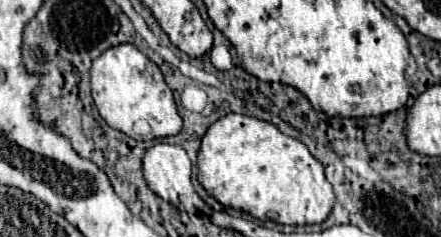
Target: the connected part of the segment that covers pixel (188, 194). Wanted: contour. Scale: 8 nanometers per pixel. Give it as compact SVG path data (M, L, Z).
M156 143L156 145L152 145L146 151L146 155L142 159L142 165L144 165L144 179L146 179L148 187L156 195L160 195L162 199L166 199L168 203L172 203L174 207L178 207L182 211L196 213L196 215L206 215L206 217L212 215L210 207L198 197L198 193L192 187L192 181L190 181L192 163L190 163L186 151L180 145L170 145L170 143Z

